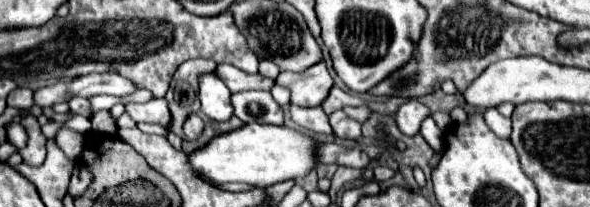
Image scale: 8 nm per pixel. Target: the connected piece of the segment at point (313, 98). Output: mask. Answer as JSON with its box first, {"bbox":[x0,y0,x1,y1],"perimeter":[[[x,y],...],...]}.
{"bbox":[277,61,333,107],"perimeter":[[[319,61],[301,73],[279,73],[277,85],[291,91],[291,105],[319,107],[327,99],[333,79],[325,67],[325,61]]]}

